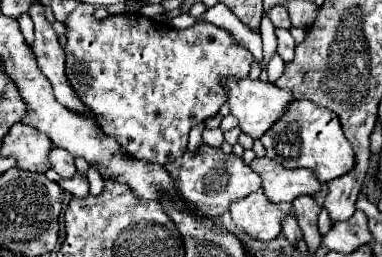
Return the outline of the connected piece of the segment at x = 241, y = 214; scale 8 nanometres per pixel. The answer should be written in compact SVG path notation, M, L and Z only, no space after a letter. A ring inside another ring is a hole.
M263 190L231 204L233 222L257 240L277 238L281 234L281 222L289 214L295 214L291 204L273 204L265 198Z

